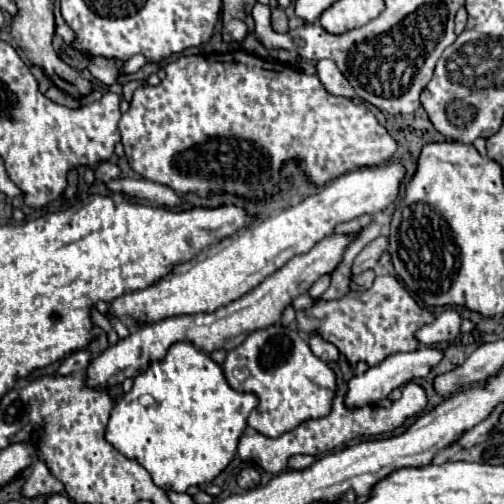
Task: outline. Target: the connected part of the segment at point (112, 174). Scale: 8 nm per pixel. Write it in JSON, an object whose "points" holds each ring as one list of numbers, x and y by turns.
{"points":[[104,161,104,163,100,163,100,165,96,167,96,179,98,179,98,181,108,183,108,181,112,181,112,179,116,179,116,177,120,177,120,169,118,169,116,163]]}

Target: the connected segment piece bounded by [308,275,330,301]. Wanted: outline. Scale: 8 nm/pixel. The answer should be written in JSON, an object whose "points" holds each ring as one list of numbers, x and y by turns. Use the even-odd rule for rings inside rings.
{"points":[[324,275,324,277,320,277,316,283,312,283,310,285,310,289,308,289,308,295,312,297,312,299,320,299,320,295,328,289,328,285,330,285,330,275]]}

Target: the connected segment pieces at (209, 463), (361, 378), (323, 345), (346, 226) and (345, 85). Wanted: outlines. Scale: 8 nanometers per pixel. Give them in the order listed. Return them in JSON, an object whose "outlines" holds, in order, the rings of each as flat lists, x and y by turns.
{"outlines":[[[190,341,170,345,166,357,134,377,134,387,110,413,106,439,122,455,138,459,162,489,184,493,192,485,210,483,234,459,250,411,258,405,254,393,234,391,208,353]],[[420,347,420,349,412,351,412,353,390,355,390,357,386,357,380,365,370,367,364,375,354,375,354,377,348,381,348,391,346,391,344,403,346,403,348,409,358,409,358,407,364,407,364,405,378,403,378,401,384,399,392,389,402,387,404,383,408,383,408,381,412,381,412,379,426,377,428,371,440,363,440,359,442,359,442,351,436,351,436,349,430,349,430,347]],[[312,335,312,337,308,337,308,343,310,343,310,349,314,351,314,355,318,355,320,359,324,359,326,363,330,363,330,361,338,361,338,349,334,347,334,345,330,345,330,343,326,343,324,339,318,339,318,335]],[[362,215,362,217,358,217,358,219,352,219,352,221,346,221,346,223,336,225,334,231,336,231,336,233,338,233,338,231,360,231,360,229,364,229,370,221,372,221,372,217]],[[322,59,316,63,316,75,320,79,320,83,324,85,324,89,330,93,330,95,336,95,336,97,352,97,354,95,354,89,350,87,350,83,346,81,346,77,338,71,336,63,330,61,330,59]]]}

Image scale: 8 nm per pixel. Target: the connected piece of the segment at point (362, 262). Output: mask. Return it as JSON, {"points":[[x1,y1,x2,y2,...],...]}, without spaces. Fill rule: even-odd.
{"points":[[380,235,380,237,376,237,374,241,370,241,370,243,356,255,354,265,352,265,352,275,360,275,360,273,372,269,372,267,378,263,380,255,386,253,386,251,388,251,388,237,386,237,386,235]]}

